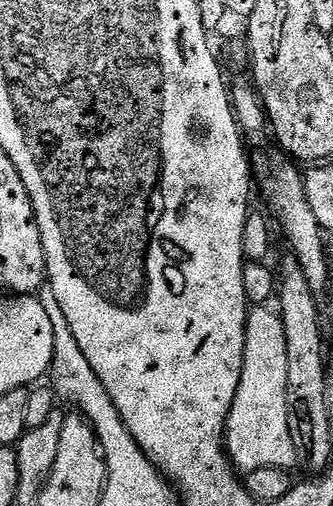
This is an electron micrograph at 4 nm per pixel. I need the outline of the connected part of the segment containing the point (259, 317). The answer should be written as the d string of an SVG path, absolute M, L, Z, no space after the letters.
M252 307L246 323L244 366L242 379L232 404L226 426L226 452L235 468L247 475L258 467L278 467L289 471L297 468L296 448L288 422L288 392L286 391L286 335L279 312L272 307Z

